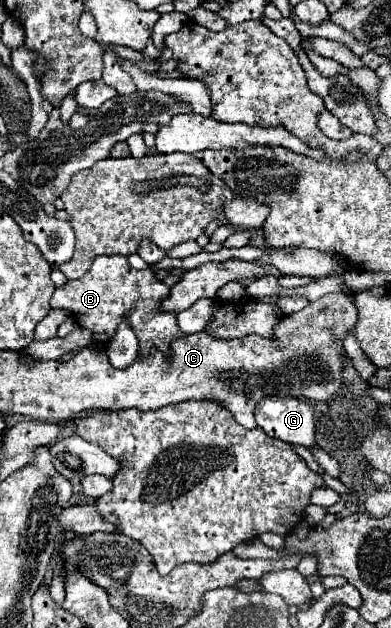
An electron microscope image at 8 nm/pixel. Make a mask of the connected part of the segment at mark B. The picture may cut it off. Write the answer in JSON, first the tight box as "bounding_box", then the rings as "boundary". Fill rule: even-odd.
{"bounding_box":[52,257,184,355],"boundary":[[[96,257],[92,261],[90,271],[74,281],[66,281],[62,287],[56,287],[52,295],[52,309],[66,309],[72,313],[80,327],[86,327],[94,333],[94,341],[104,345],[116,333],[116,327],[124,313],[130,311],[128,323],[132,325],[138,341],[140,353],[146,355],[152,347],[162,349],[166,353],[172,339],[182,337],[184,333],[178,329],[176,313],[158,313],[158,305],[162,297],[168,295],[168,287],[154,277],[150,269],[136,271],[128,265],[126,257]]]}

